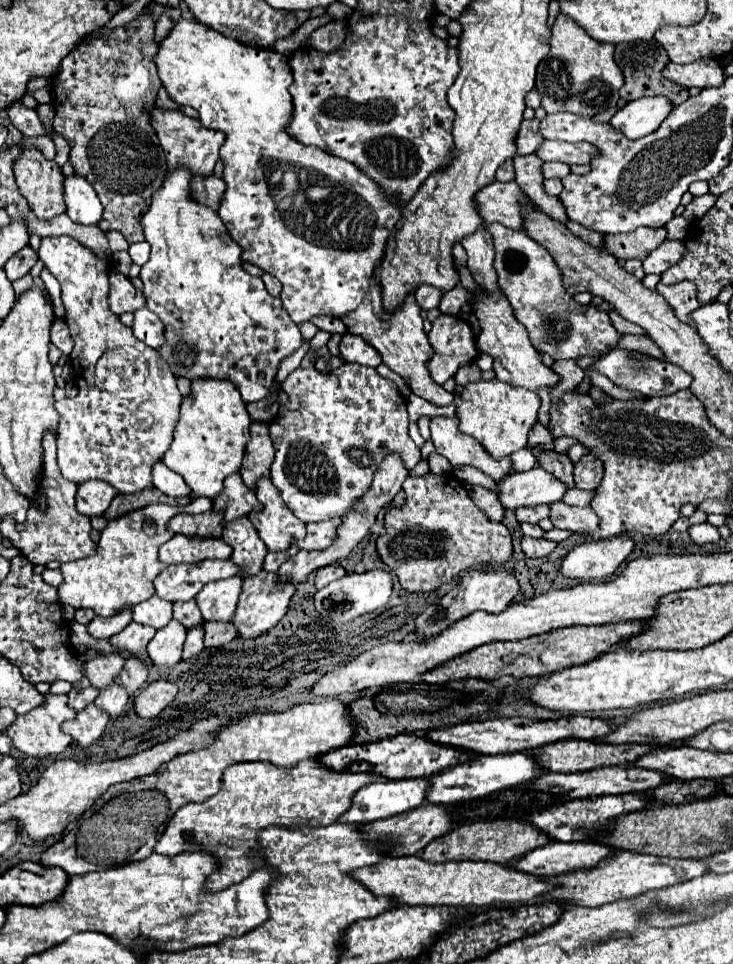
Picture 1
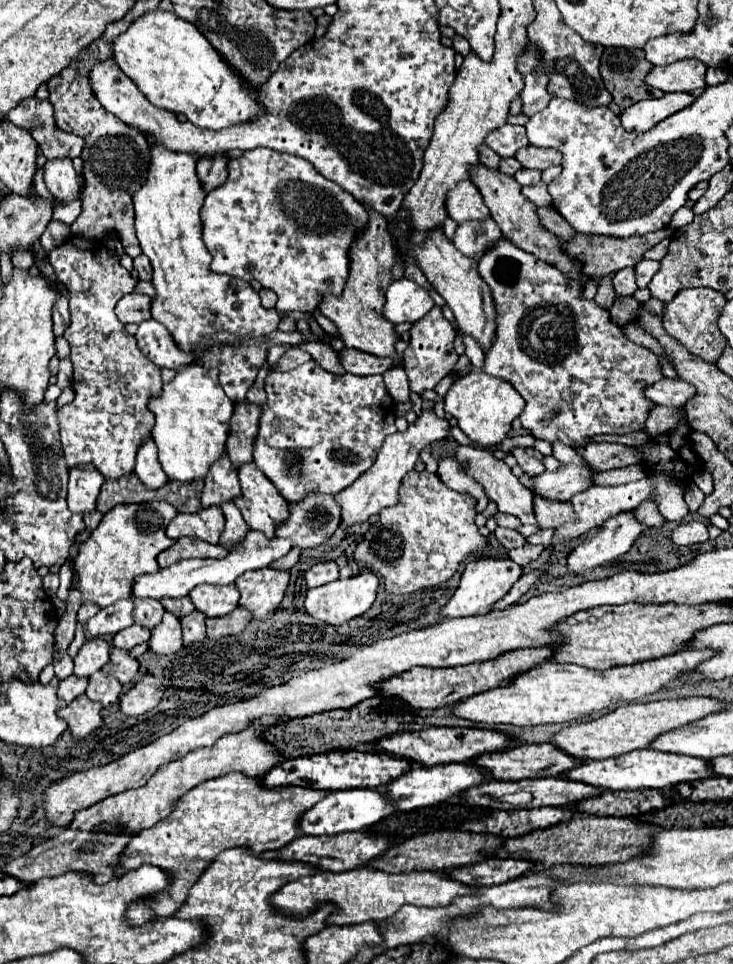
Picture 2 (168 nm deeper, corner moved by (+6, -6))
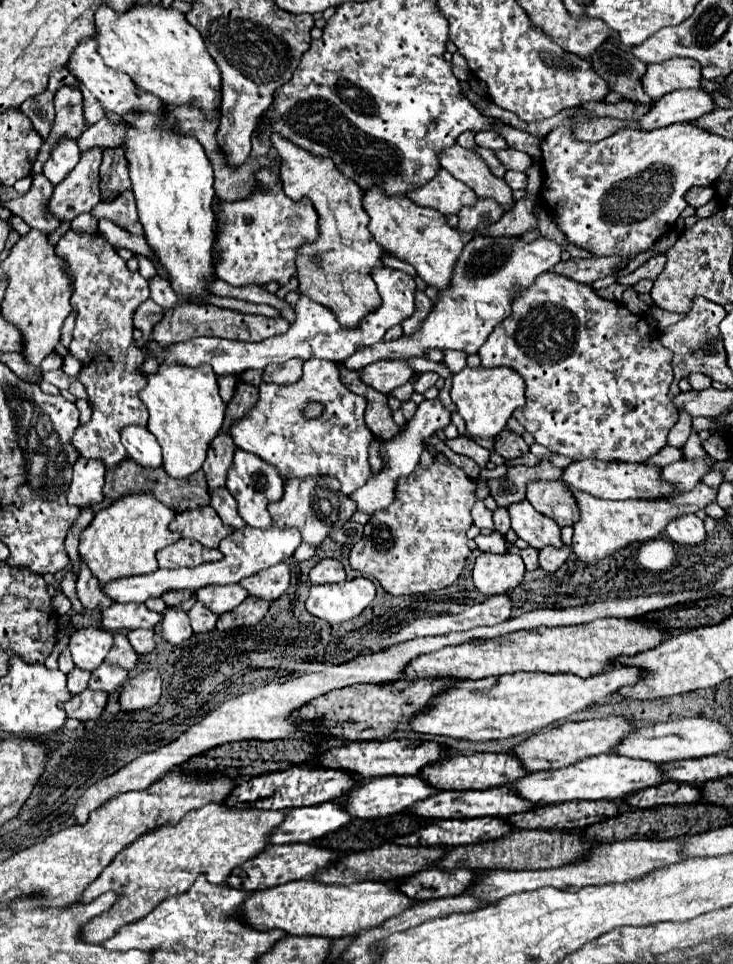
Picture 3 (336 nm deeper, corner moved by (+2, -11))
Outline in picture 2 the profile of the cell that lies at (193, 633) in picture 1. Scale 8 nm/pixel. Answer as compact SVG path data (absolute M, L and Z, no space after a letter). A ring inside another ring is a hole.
M194 610L190 616L182 618L182 632L184 632L184 646L196 642L202 642L206 638L206 618L198 610Z

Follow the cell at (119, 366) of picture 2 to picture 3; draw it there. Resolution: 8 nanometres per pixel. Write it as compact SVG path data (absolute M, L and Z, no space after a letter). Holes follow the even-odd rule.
M70 229L58 241L56 253L66 259L74 279L72 309L76 311L76 327L70 351L84 365L80 371L80 381L94 403L90 423L76 429L72 445L82 457L102 459L106 467L114 467L128 457L124 445L120 443L120 429L136 423L146 425L148 419L148 411L138 397L138 391L146 385L144 373L138 371L144 361L144 353L134 347L132 339L132 317L136 309L150 299L148 281L138 271L132 273L126 267L126 261L114 251L100 231L76 233Z

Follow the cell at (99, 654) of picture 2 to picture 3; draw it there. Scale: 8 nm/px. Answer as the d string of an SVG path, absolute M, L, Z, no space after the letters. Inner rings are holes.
M98 627L76 629L68 645L76 667L86 671L94 671L104 661L110 647L112 647L112 633L102 631Z

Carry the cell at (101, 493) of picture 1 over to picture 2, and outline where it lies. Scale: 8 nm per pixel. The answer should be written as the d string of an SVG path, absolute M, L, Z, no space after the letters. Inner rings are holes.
M82 466L70 470L68 482L68 508L74 514L86 514L96 510L98 490L102 488L102 474L94 466Z

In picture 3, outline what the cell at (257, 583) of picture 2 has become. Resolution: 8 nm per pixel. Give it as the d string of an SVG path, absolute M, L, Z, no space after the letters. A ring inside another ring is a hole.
M278 563L278 567L268 567L258 575L242 579L242 587L248 589L250 595L266 601L276 601L282 593L286 593L288 585L290 585L290 569L286 563Z

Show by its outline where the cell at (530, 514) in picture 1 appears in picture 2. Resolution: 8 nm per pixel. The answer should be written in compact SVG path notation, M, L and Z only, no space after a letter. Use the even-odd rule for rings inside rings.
M498 512L498 514L494 514L494 518L496 518L498 526L502 526L502 528L518 528L518 526L522 526L522 522L518 522L518 518L514 518L512 514Z

